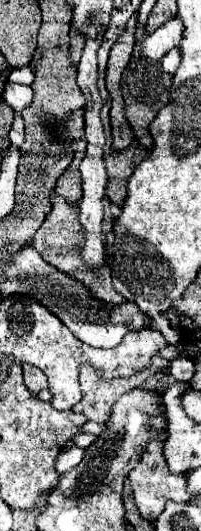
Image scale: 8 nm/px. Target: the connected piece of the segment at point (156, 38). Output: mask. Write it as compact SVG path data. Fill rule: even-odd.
M170 18L166 24L162 24L156 32L148 34L146 40L142 42L142 52L144 56L152 60L160 60L168 50L176 48L182 40L182 20Z

